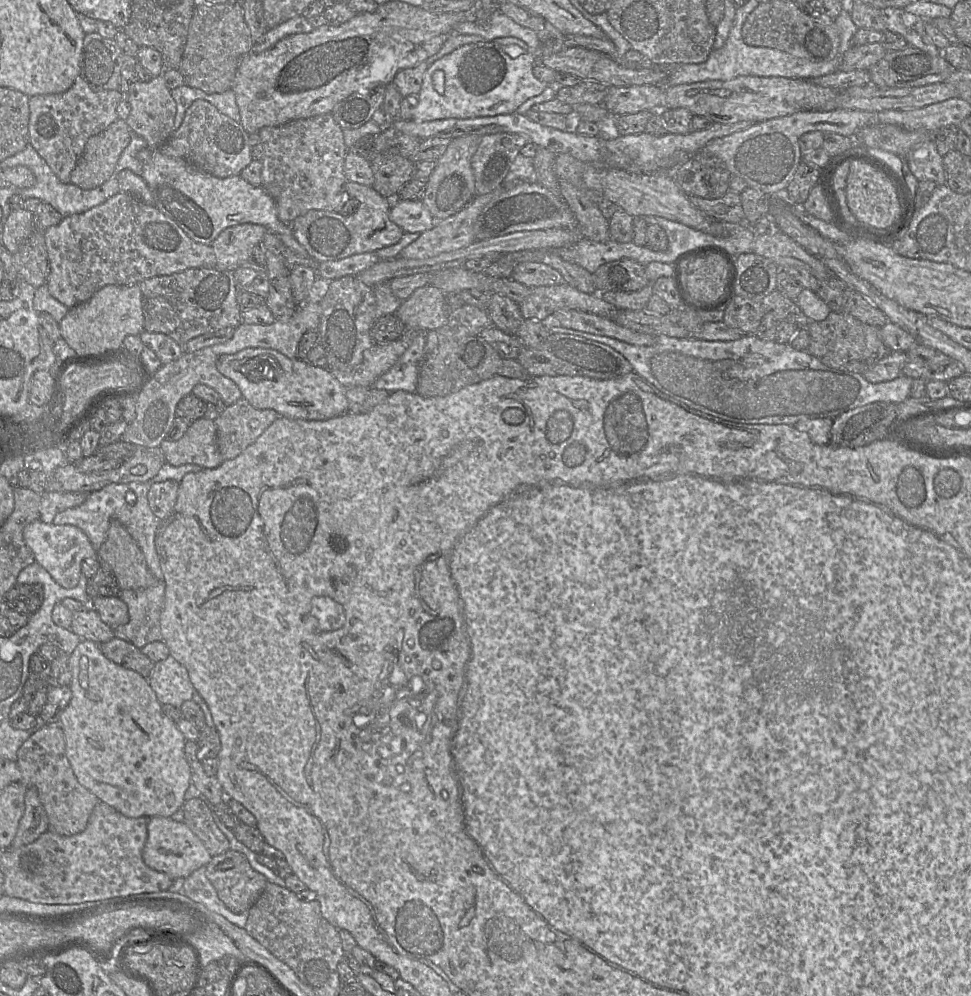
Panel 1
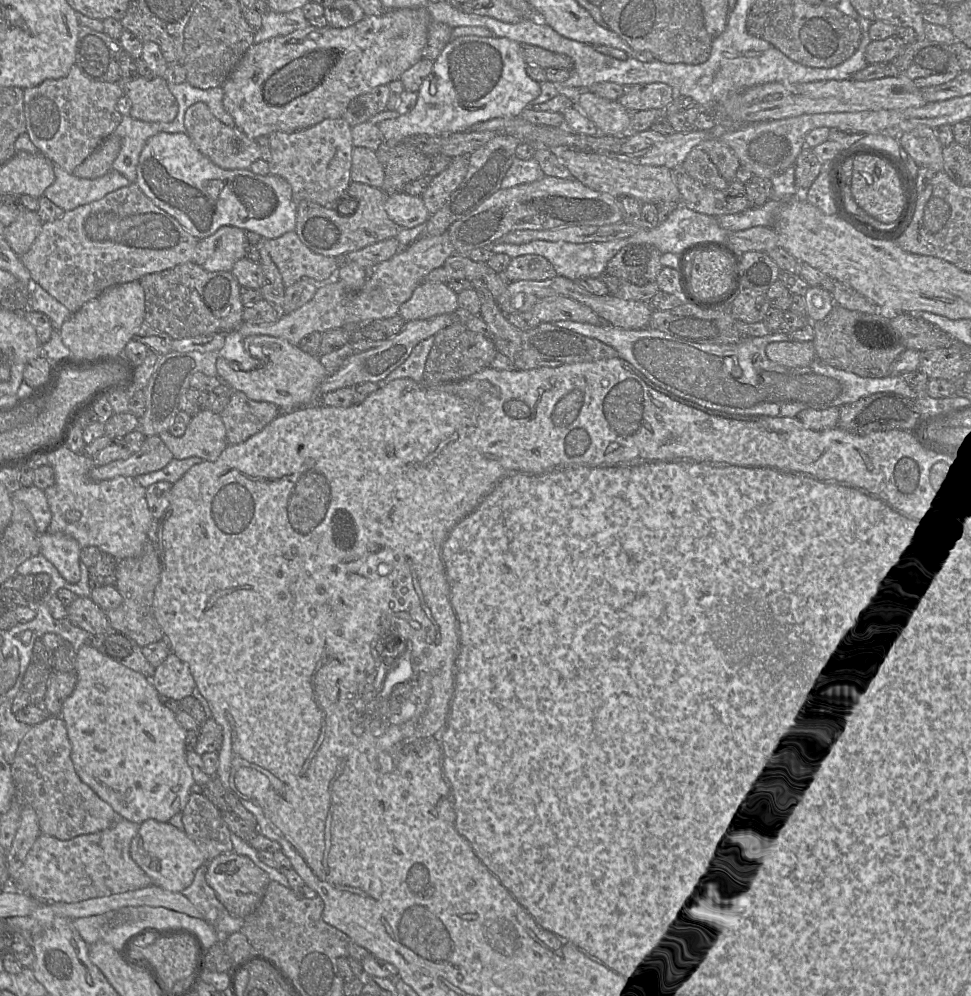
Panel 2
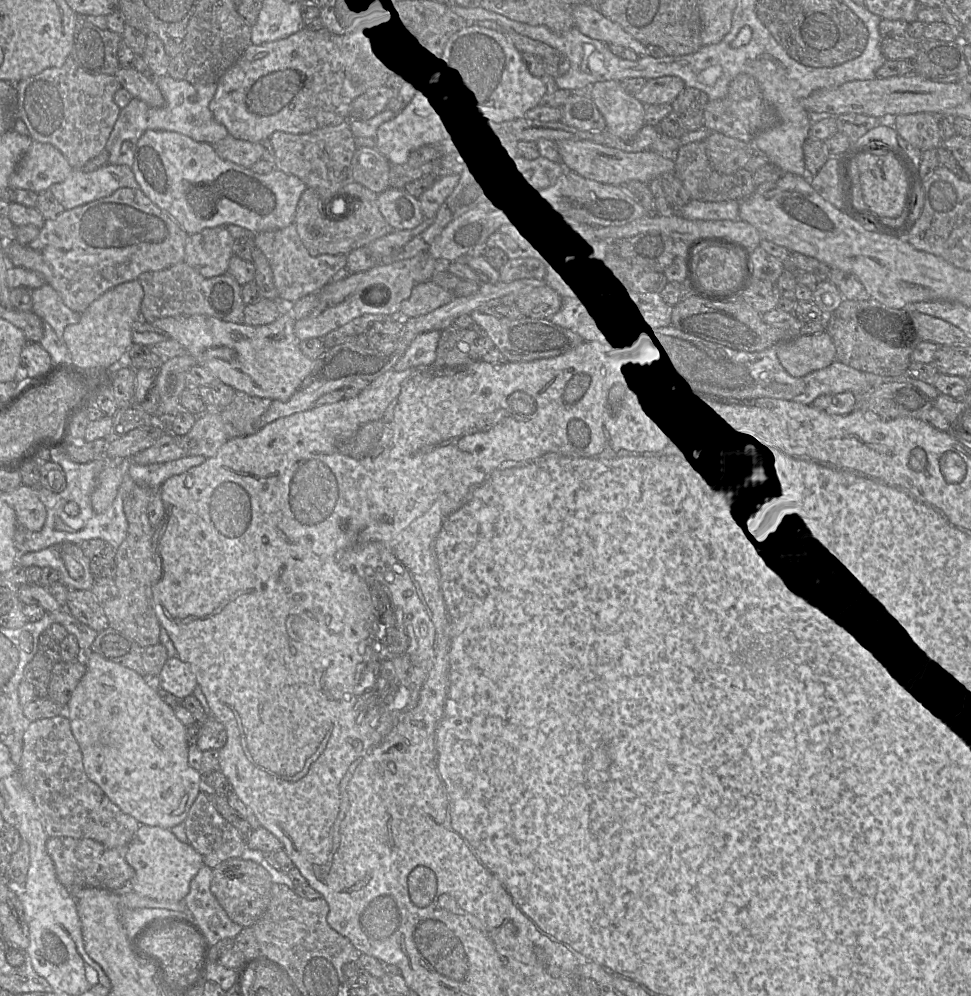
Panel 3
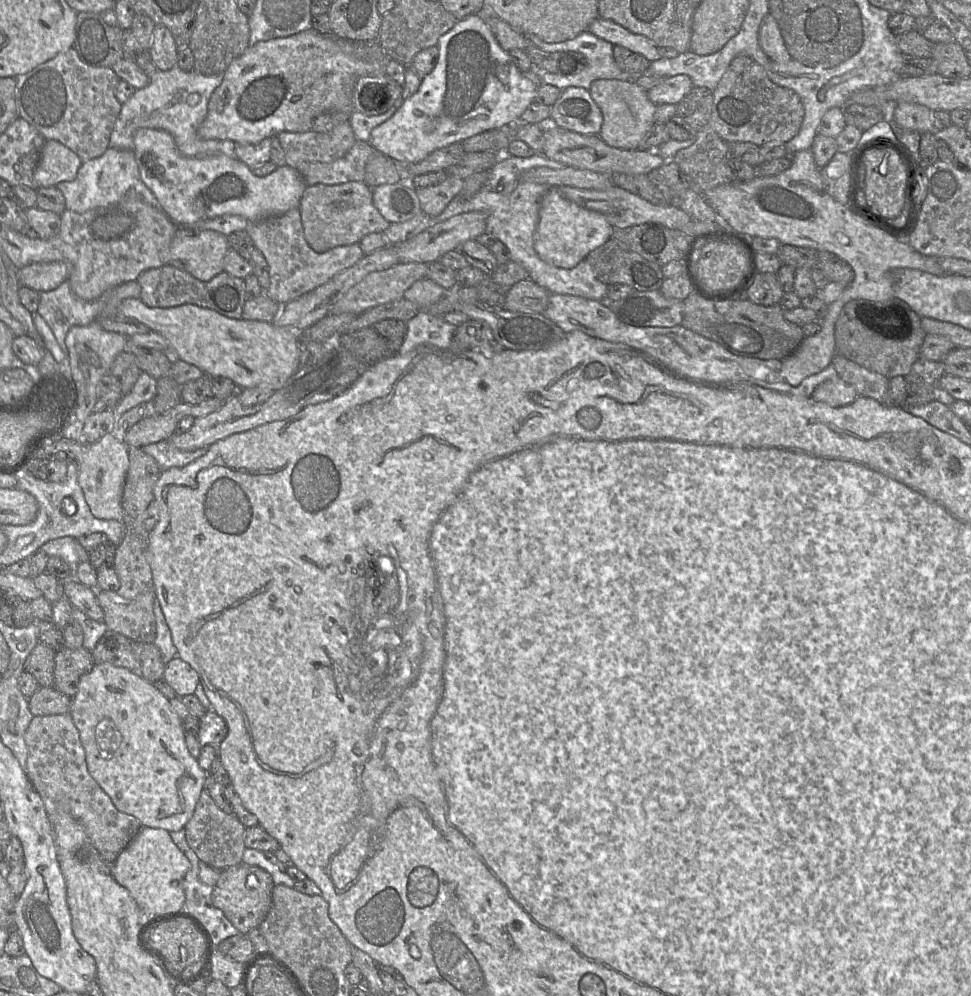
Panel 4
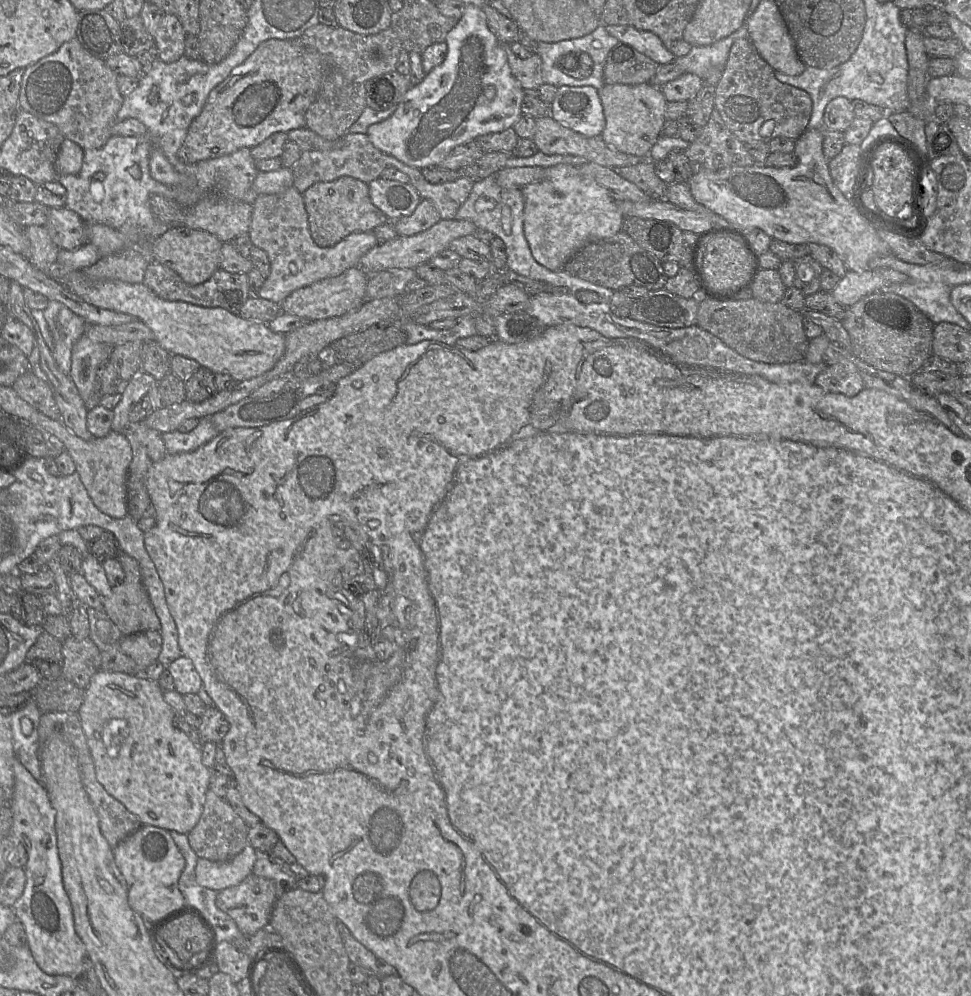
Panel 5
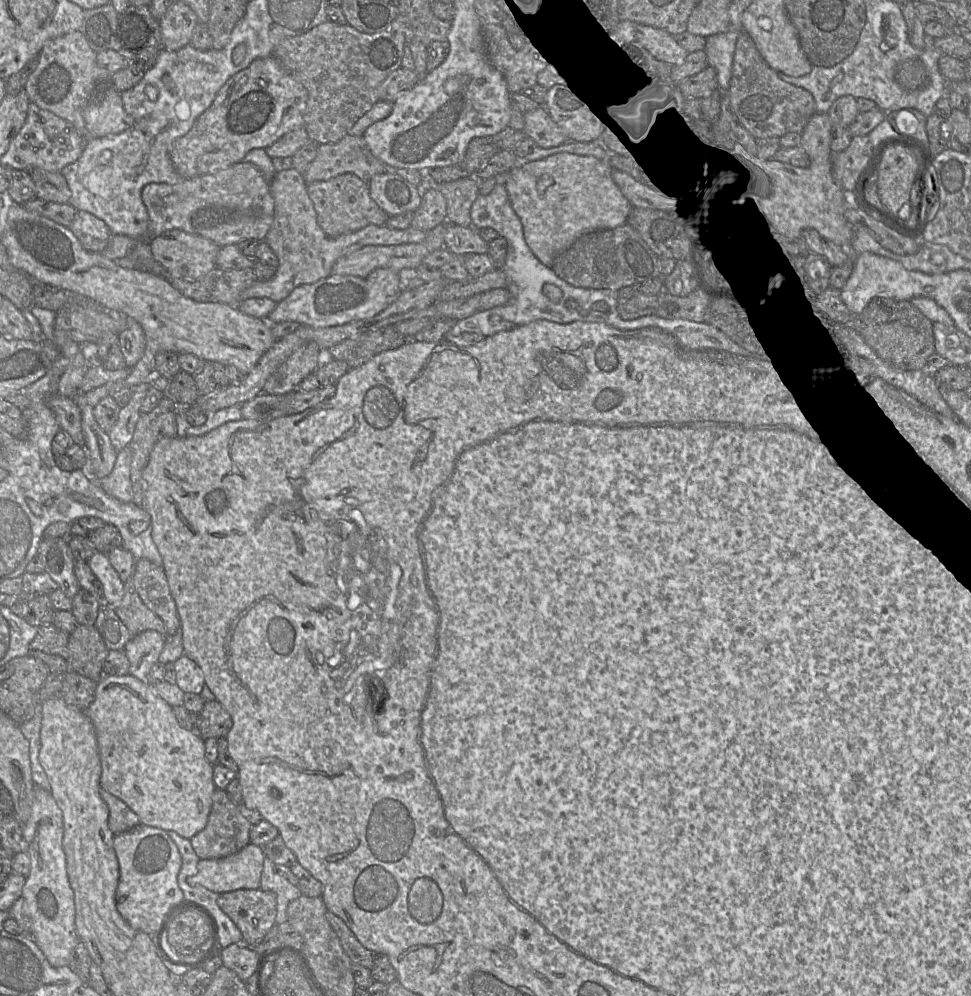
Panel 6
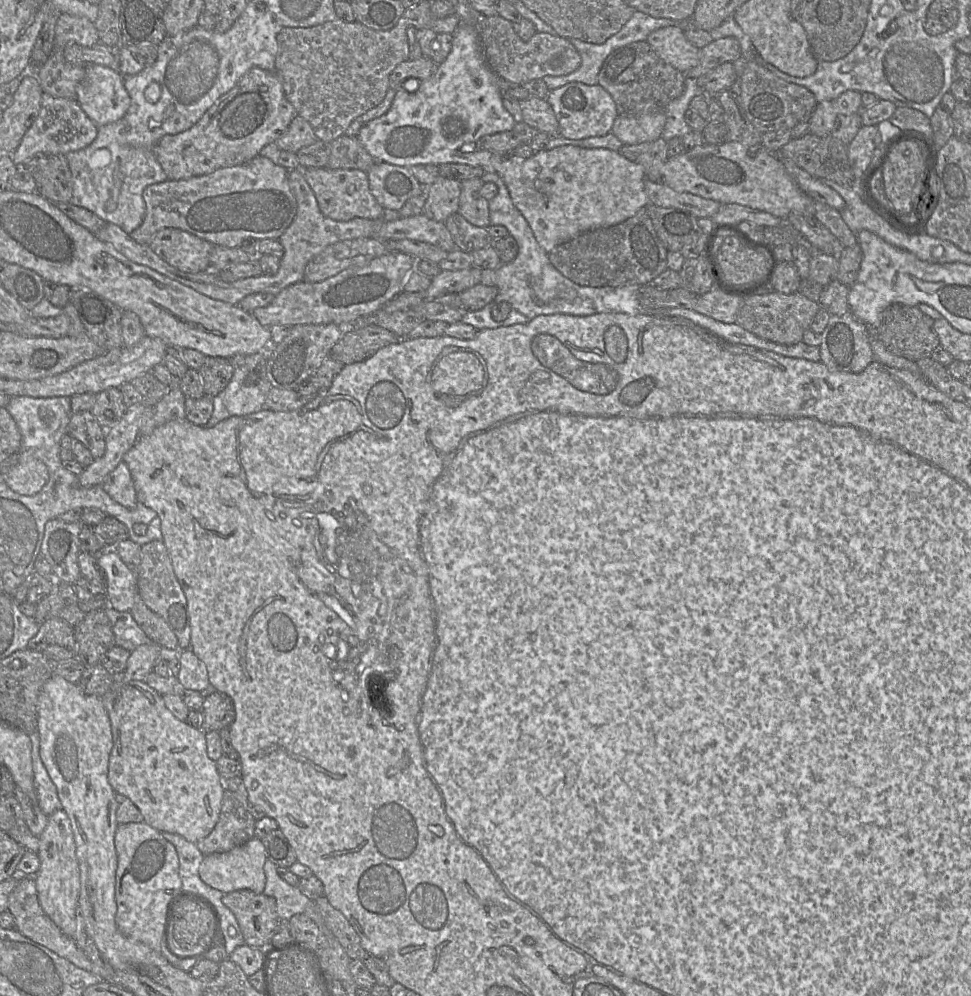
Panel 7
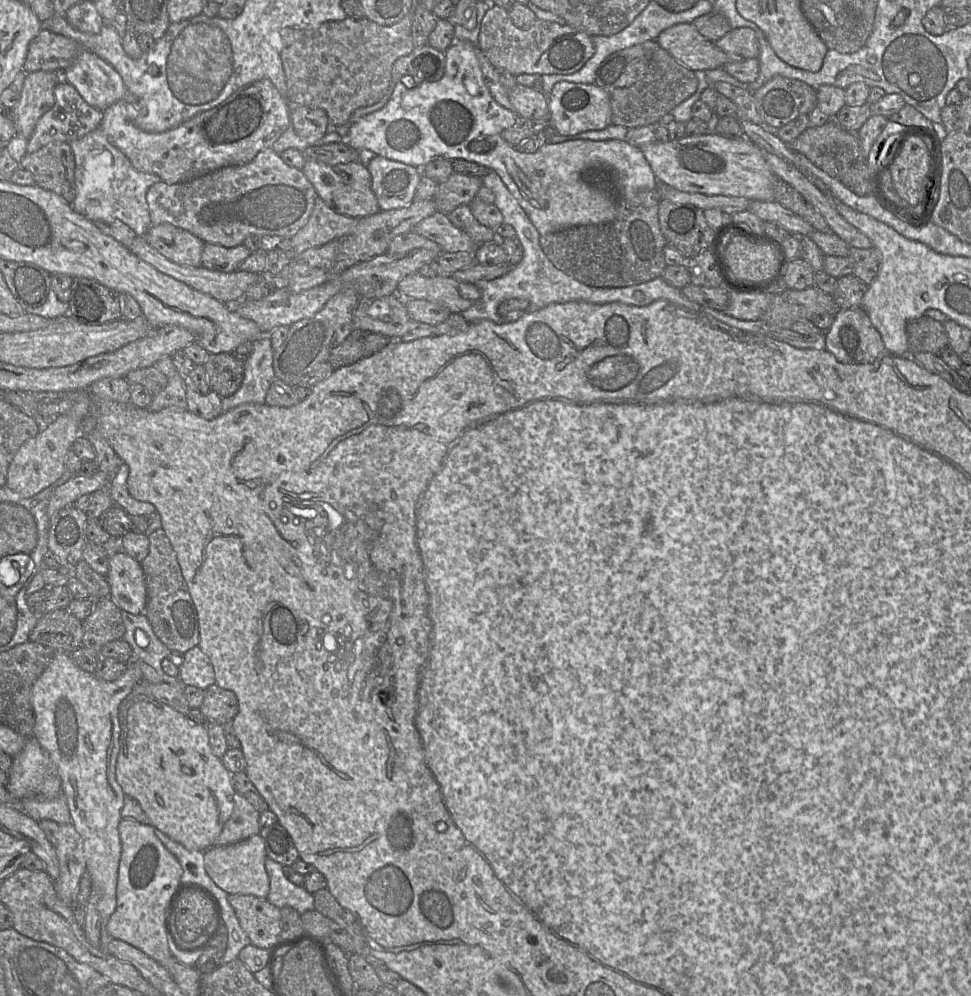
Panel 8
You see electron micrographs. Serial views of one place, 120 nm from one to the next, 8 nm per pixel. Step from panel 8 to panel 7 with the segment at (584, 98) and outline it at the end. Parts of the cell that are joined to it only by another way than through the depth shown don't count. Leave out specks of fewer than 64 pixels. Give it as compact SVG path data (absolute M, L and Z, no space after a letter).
M570 82L549 91L546 101L550 104L559 124L559 135L568 139L584 139L604 136L611 132L618 116L616 104L611 95L599 84L586 85Z

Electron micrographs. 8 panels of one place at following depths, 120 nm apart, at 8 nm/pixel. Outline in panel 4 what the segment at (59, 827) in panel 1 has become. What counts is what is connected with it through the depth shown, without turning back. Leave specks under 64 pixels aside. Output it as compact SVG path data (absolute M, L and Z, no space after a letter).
M69 713L33 716L24 735L28 749L26 775L50 815L64 811L84 828L91 845L102 859L113 863L141 829L134 816L119 811L90 775L79 731Z

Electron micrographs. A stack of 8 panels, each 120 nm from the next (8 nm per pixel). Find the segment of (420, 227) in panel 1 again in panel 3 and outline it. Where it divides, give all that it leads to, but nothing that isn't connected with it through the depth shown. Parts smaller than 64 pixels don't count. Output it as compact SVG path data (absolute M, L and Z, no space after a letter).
M389 187L378 194L378 206L383 217L394 230L412 230L425 219L419 198L409 194L405 188Z

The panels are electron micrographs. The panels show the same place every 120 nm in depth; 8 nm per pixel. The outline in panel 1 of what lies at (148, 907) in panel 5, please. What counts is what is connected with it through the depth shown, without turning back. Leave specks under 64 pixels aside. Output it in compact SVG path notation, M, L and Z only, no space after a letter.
M154 816L148 820L147 833L147 840L142 851L145 864L167 874L175 882L180 882L195 870L206 866L212 859L202 841L184 822L176 822L170 817Z

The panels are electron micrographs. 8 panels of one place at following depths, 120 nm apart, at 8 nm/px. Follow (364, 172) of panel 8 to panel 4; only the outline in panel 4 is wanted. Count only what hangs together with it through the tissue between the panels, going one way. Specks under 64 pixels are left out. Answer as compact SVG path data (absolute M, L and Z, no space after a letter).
M364 181L307 186L301 197L299 209L304 237L308 245L317 253L324 253L338 246L359 243L367 234L382 233L390 225L374 206L372 188Z

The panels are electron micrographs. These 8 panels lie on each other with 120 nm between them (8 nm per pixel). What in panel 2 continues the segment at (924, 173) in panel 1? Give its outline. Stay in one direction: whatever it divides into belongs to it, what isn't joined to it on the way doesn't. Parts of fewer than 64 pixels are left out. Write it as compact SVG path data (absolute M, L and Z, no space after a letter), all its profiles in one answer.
M918 126L903 133L898 141L919 167L928 167L936 172L943 170L943 146L933 128Z

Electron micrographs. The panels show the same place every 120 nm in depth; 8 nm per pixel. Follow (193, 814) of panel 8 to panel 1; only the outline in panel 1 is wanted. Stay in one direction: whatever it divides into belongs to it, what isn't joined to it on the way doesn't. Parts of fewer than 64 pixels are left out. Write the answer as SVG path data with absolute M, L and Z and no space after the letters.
M81 640L69 656L68 664L72 673L72 680L69 685L72 691L72 697L67 707L61 713L57 724L59 724L64 732L66 756L78 782L94 794L100 801L113 807L122 815L129 818L151 818L154 816L170 817L177 810L183 809L182 806L185 802L184 795L191 783L190 765L184 755L184 743L186 740L176 723L163 713L162 704L158 701L148 680L139 673L126 669L107 659L101 652L99 645L91 640Z

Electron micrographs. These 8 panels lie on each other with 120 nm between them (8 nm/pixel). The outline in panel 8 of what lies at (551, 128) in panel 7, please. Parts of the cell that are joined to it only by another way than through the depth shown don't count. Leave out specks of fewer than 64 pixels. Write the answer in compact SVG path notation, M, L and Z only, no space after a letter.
M517 84L508 91L509 100L517 115L527 119L548 119L548 96L527 86Z

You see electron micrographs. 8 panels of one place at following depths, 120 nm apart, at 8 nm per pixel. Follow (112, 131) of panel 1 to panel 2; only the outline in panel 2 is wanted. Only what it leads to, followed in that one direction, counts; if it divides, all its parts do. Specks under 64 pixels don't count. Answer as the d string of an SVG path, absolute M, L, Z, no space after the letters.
M114 133L101 144L73 171L78 178L96 179L112 169L113 162L121 148L121 140Z

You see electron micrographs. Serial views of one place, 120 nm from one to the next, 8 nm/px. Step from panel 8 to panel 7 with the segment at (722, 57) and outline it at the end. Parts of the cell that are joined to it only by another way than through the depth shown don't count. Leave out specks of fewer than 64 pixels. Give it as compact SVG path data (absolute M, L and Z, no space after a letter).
M668 26L650 33L646 42L663 61L682 73L694 68L700 61L700 49L685 37L682 28Z

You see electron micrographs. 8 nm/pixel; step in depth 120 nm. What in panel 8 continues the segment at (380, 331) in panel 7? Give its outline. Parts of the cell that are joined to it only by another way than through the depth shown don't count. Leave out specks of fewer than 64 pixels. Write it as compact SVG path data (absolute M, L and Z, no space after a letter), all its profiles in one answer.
M353 329L330 351L328 362L336 369L369 357L386 347L393 339L376 332Z

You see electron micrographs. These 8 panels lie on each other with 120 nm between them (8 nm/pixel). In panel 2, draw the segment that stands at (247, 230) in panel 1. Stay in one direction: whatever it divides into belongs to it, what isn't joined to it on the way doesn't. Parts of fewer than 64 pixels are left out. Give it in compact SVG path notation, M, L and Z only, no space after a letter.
M222 226L211 236L198 241L194 263L208 272L231 271L238 260L245 258L247 243L245 230Z

